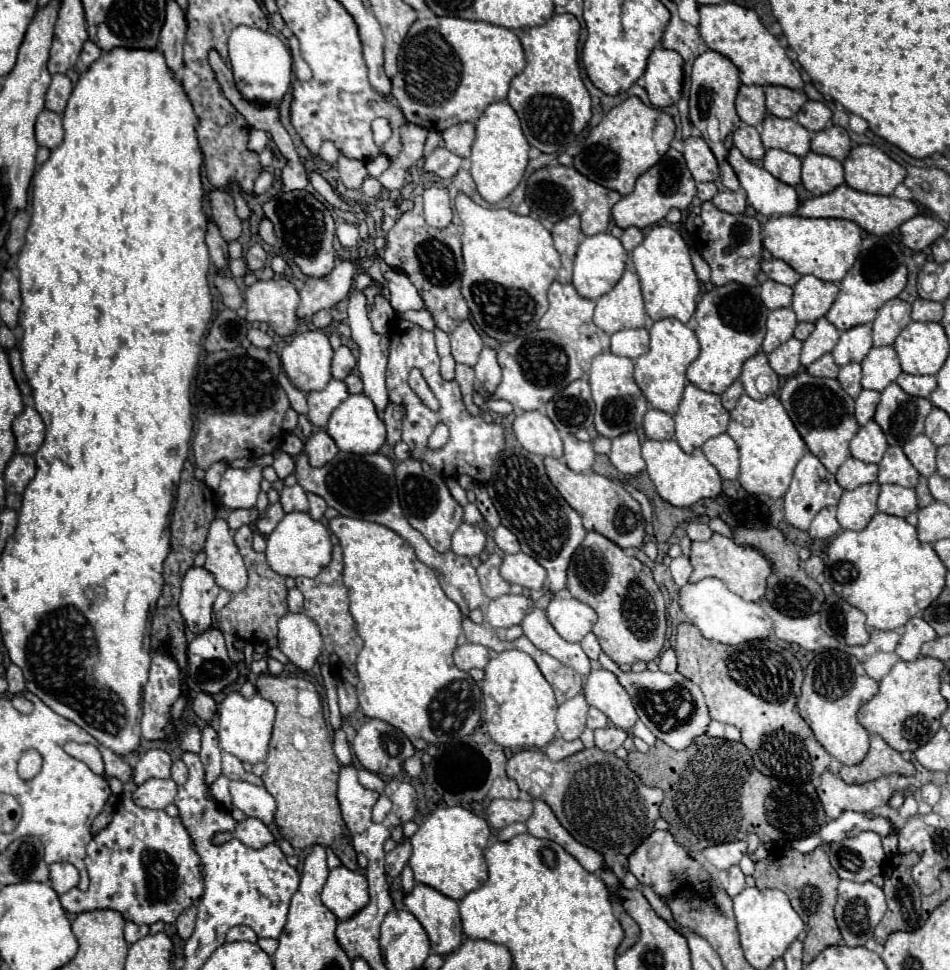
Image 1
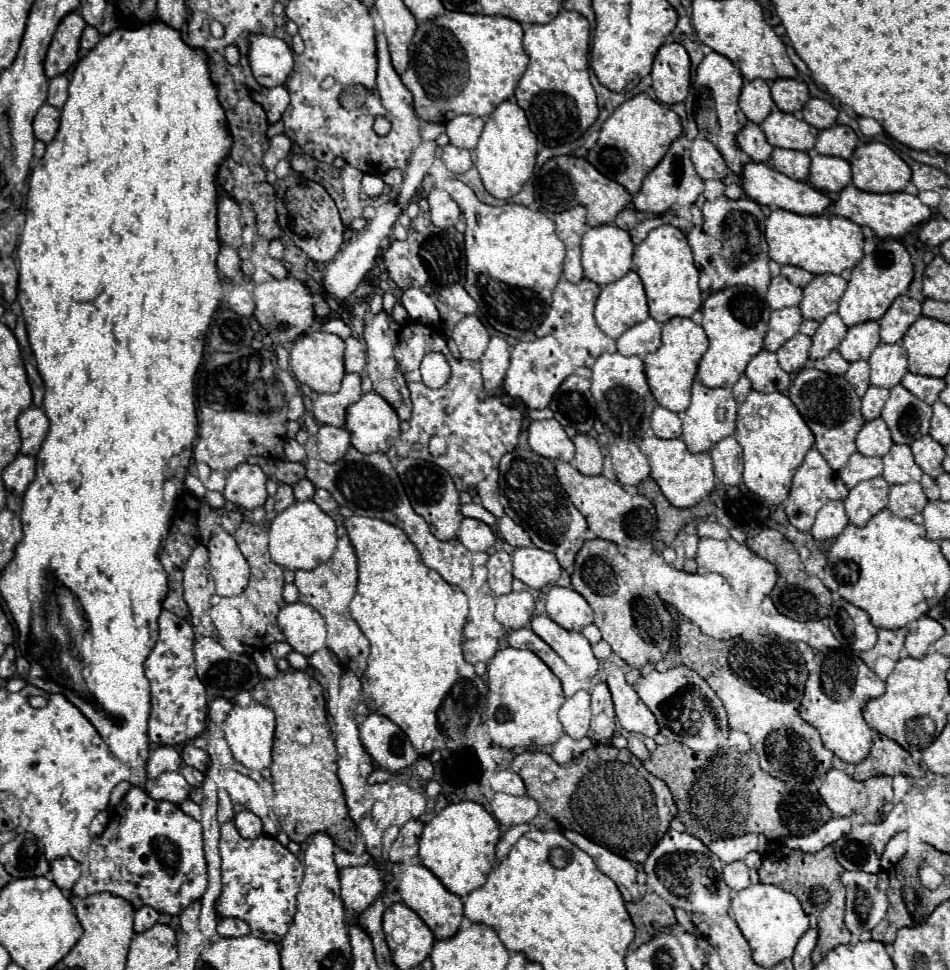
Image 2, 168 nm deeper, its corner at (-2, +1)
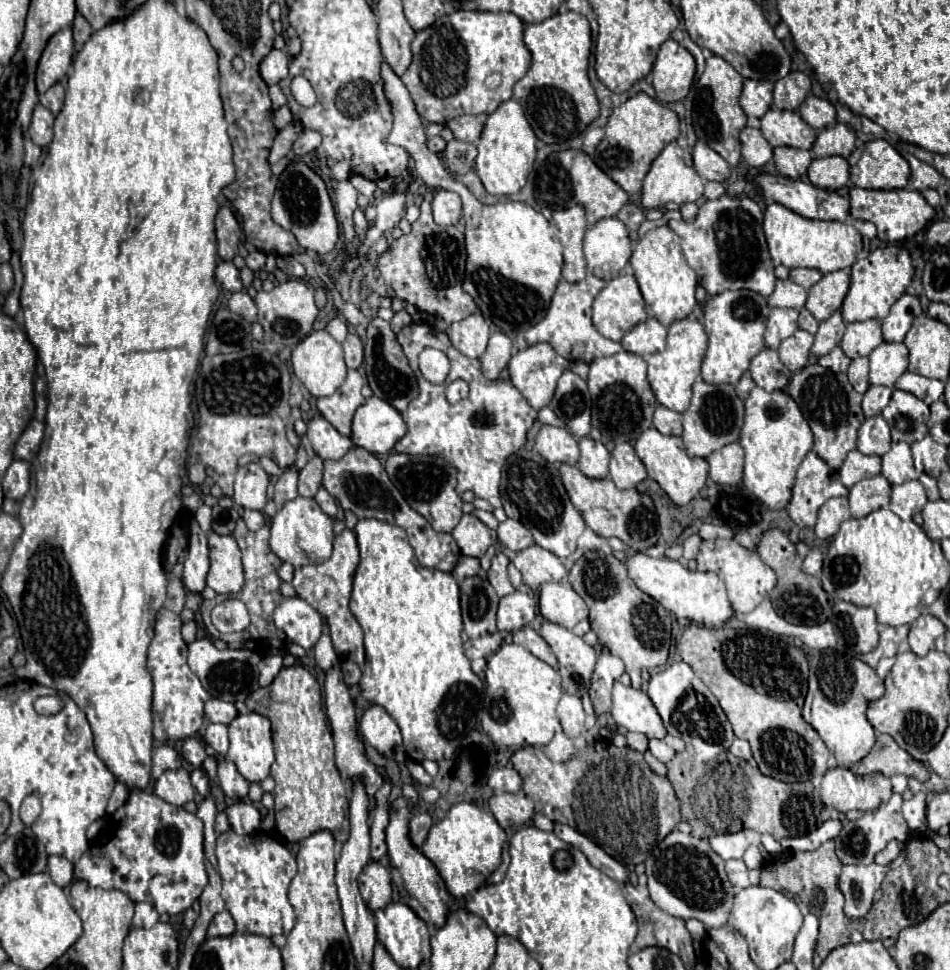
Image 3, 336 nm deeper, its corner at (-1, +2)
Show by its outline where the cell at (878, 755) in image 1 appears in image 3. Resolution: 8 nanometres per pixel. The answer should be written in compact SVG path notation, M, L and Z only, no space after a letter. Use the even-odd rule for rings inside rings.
M880 734L876 738L876 744L874 744L872 752L858 762L856 772L858 774L880 772L880 774L884 774L888 778L894 776L894 774L904 774L908 778L914 776L920 782L926 782L930 778L930 772L924 768L924 764L914 760L888 734Z

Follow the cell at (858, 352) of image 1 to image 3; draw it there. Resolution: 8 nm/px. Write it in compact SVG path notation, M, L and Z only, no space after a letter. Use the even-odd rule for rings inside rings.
M864 320L846 324L846 334L840 346L848 358L858 358L858 356L868 356L882 342L884 340L880 330L880 320Z

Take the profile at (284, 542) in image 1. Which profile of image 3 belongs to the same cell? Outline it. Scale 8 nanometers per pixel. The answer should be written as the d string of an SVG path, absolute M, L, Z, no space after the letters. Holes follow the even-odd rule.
M298 496L298 498L286 502L278 510L278 514L272 518L270 548L280 560L290 562L292 566L324 562L332 554L332 540L334 540L332 524L334 524L334 520L330 516L322 514L322 510L318 510L318 504L312 498Z

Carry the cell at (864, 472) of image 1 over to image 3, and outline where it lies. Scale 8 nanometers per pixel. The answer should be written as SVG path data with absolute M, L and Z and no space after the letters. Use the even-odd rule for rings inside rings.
M852 450L848 454L848 458L844 460L842 468L840 468L840 478L842 478L842 484L846 488L854 486L856 482L860 482L862 478L870 478L870 476L876 476L880 472L880 466L882 460L880 456L866 456L858 450Z

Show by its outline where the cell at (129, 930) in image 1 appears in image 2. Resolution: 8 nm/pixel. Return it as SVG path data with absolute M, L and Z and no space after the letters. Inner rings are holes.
M143 907L139 911L135 911L135 925L133 925L133 931L135 933L143 933L145 929L153 927L157 923L157 911L151 909L151 907Z

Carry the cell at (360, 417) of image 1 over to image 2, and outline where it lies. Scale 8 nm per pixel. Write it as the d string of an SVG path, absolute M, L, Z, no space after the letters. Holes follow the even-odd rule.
M373 391L363 393L347 407L343 427L351 435L351 447L367 455L387 451L399 437L399 419L395 411Z

